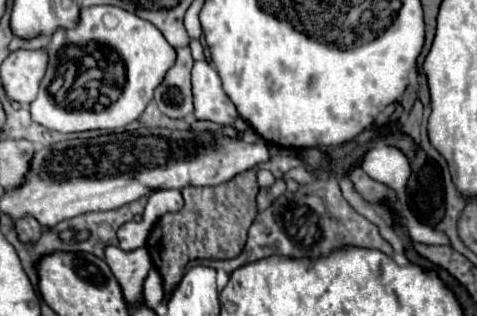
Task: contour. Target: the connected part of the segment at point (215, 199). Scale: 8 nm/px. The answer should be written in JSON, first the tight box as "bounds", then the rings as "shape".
{"bounds":[146,171,260,293],"shape":[[[256,171],[240,173],[226,185],[214,189],[182,189],[184,207],[176,213],[162,215],[150,231],[146,249],[154,267],[162,275],[164,291],[172,293],[184,277],[184,269],[192,259],[234,259],[242,253],[248,229],[256,219],[256,195],[260,187],[256,183]]]}

